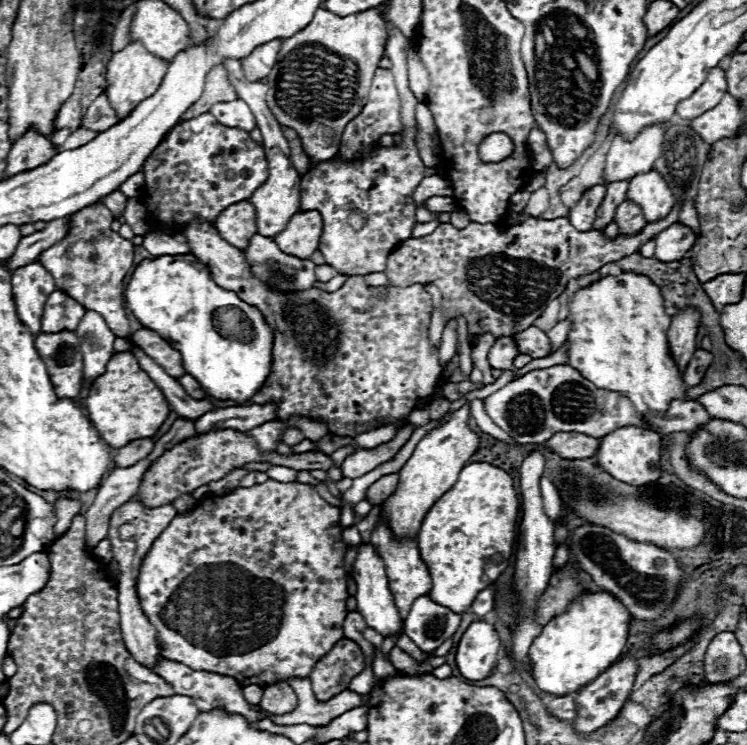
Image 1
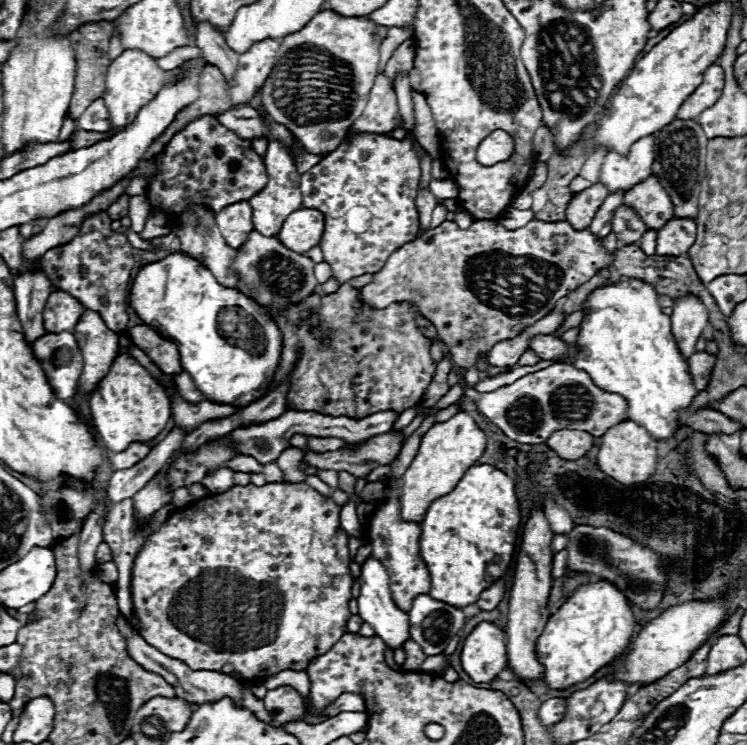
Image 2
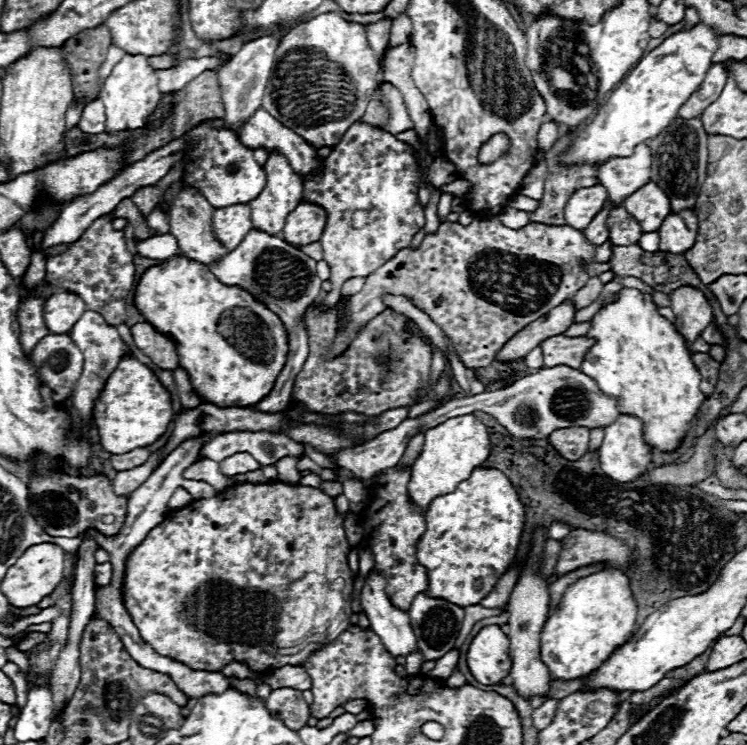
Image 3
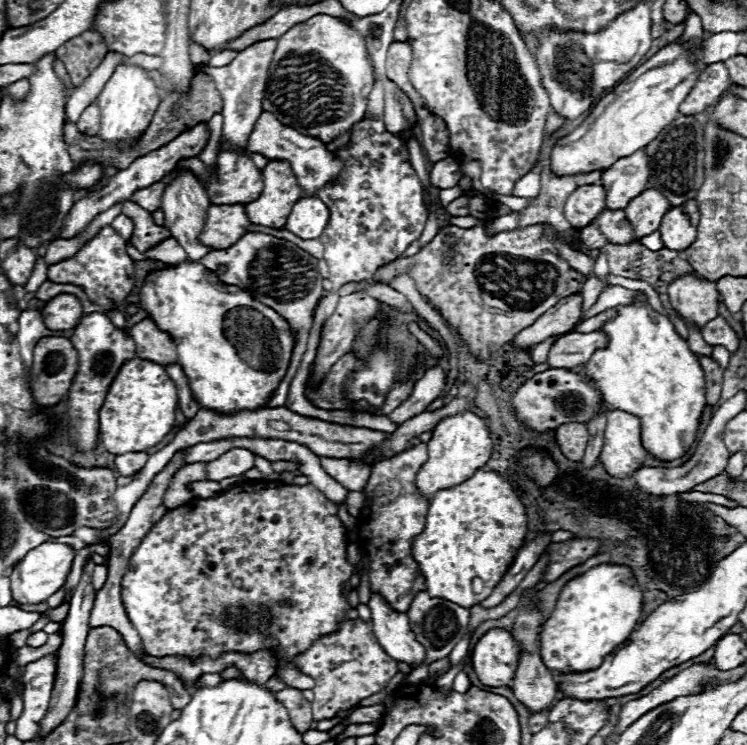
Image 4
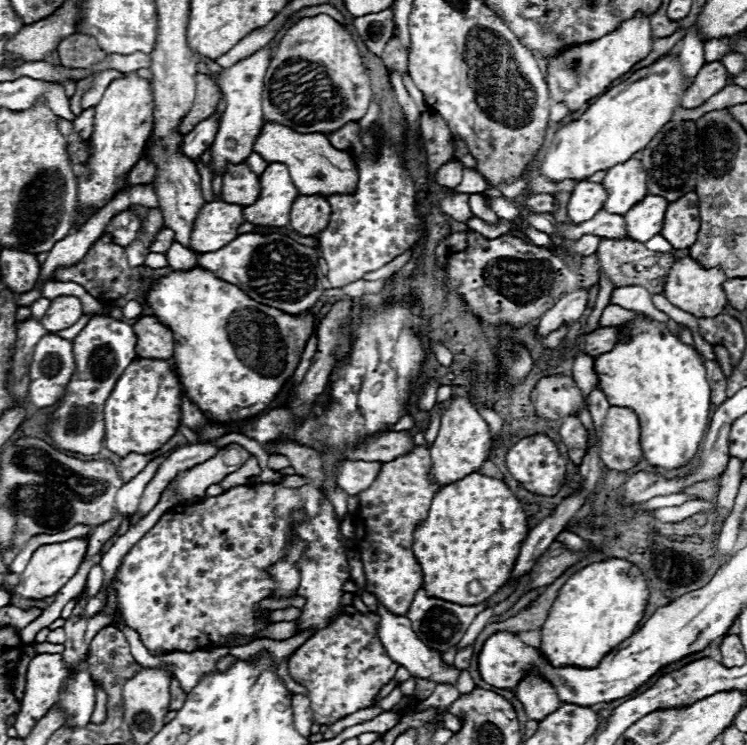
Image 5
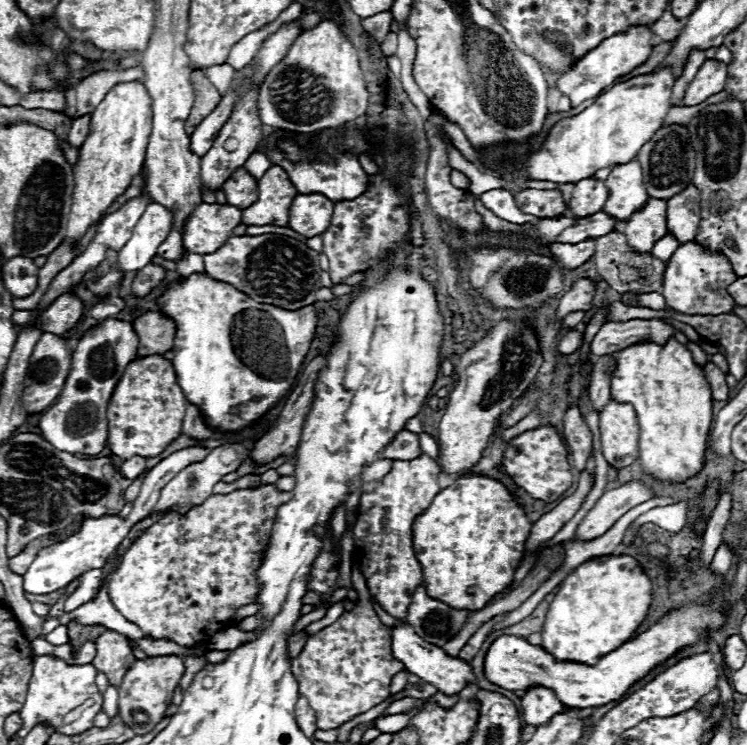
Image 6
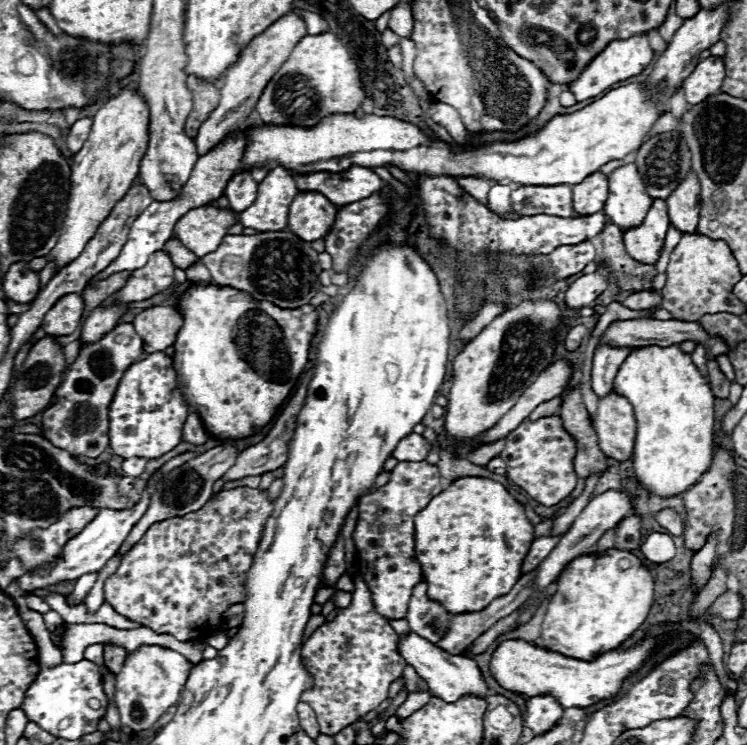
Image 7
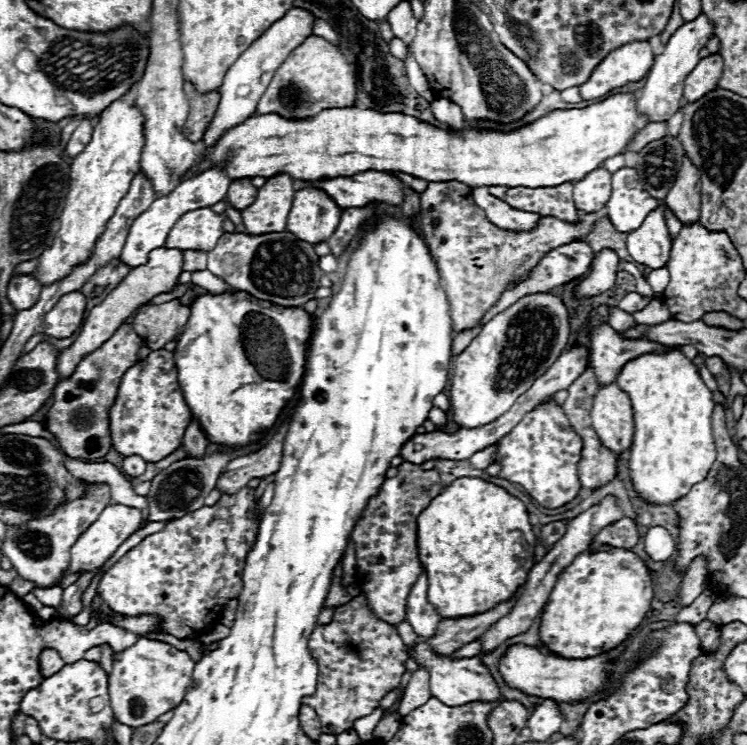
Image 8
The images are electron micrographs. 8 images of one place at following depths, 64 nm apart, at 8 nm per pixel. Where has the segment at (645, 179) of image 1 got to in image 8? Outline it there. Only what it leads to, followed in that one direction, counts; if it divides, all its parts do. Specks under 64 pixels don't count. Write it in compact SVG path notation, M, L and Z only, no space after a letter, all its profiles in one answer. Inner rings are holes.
M658 206L656 210L652 210L646 216L644 224L636 232L628 234L626 246L628 246L630 256L636 262L640 262L652 270L666 266L666 262L670 260L672 240L670 240L670 232L666 228L664 206Z

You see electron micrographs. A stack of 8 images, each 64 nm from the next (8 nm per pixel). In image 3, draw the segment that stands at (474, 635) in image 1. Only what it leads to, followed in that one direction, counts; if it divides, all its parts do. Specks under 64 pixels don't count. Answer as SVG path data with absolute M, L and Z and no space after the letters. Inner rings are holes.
M484 626L466 654L468 668L480 684L500 684L512 670L510 640L500 626Z

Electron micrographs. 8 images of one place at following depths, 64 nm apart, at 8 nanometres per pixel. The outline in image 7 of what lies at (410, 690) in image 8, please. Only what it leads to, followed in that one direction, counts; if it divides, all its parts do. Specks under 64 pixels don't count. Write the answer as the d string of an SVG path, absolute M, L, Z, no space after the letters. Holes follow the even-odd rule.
M419 689L408 694L406 702L396 710L396 716L400 716L400 718L408 718L408 716L410 716L412 712L416 712L420 706L428 704L428 699L430 699L431 696L429 691L419 691Z

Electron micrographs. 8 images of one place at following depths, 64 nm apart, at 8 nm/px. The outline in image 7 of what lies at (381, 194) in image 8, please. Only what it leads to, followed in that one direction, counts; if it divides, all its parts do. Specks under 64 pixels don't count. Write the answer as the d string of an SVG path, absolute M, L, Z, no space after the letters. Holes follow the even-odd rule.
M352 166L348 172L342 174L326 174L326 172L294 174L294 180L300 192L308 190L320 192L336 206L364 200L374 192L382 192L384 188L388 188L388 182L382 180L376 172L360 166Z

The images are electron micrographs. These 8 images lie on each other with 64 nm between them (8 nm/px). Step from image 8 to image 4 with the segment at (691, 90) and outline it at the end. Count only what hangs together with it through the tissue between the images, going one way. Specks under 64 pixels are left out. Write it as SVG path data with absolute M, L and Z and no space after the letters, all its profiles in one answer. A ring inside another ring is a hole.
M716 62L704 68L700 72L700 80L696 82L696 88L684 98L684 104L680 104L680 112L686 116L700 114L706 106L710 106L730 84L728 70L724 62Z

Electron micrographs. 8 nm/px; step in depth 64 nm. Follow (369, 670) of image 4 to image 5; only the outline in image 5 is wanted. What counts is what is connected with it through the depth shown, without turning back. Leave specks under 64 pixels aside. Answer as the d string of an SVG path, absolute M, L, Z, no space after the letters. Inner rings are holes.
M356 612L352 616L342 614L330 626L318 630L310 640L306 640L290 658L290 662L288 662L290 676L308 690L308 698L312 704L316 724L332 726L334 722L346 718L348 714L352 714L360 708L374 706L374 700L376 700L380 688L386 686L394 678L398 664L388 656L388 652L384 650L380 638L378 638L378 620L380 618L374 612Z

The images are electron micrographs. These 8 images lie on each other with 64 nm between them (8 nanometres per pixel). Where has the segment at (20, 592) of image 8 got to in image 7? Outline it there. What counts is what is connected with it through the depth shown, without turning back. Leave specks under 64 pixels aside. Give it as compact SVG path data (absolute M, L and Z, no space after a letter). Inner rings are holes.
M152 484L142 492L140 502L131 508L124 510L100 510L98 516L80 532L76 534L72 540L68 540L68 544L64 546L64 554L62 560L58 560L58 564L50 570L50 572L40 572L40 574L24 574L20 578L20 588L26 592L34 592L34 590L46 590L62 580L76 580L82 574L88 572L98 572L104 568L104 564L118 552L118 548L122 546L122 542L128 538L128 534L132 532L132 528L136 526L136 522L144 516L144 512L148 510L150 504L150 492L152 492Z

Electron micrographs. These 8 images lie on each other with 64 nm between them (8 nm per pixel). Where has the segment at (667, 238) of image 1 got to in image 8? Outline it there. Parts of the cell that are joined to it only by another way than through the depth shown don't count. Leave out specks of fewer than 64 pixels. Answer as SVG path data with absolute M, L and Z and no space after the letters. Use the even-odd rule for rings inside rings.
M684 154L676 184L668 190L664 202L682 224L692 224L700 218L700 172L688 154Z

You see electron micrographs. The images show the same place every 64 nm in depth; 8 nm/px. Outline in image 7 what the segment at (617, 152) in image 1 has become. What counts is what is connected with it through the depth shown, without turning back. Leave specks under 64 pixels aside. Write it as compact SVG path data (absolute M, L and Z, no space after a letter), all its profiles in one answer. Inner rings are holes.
M634 164L616 168L608 176L610 196L604 204L604 214L622 230L630 230L642 224L654 198L648 196L640 172Z

